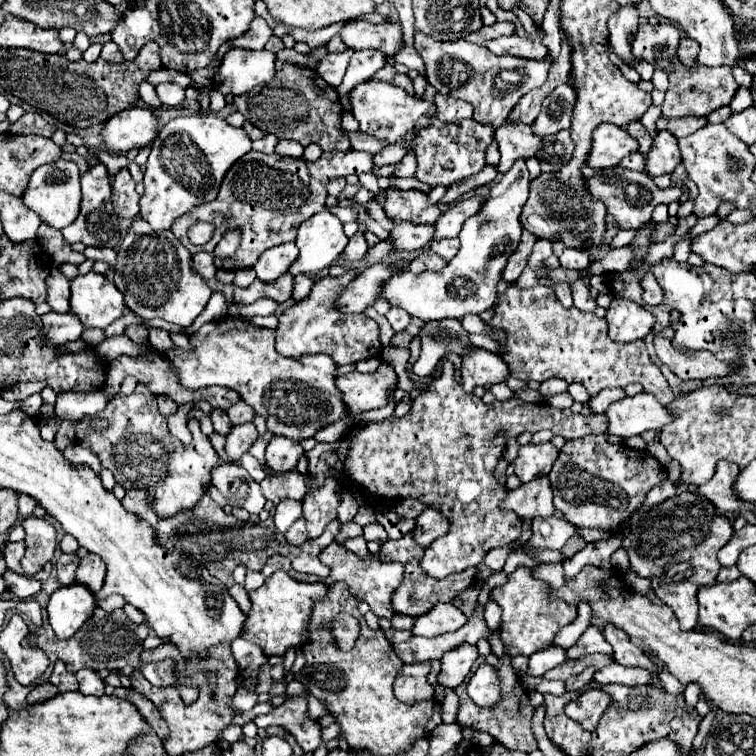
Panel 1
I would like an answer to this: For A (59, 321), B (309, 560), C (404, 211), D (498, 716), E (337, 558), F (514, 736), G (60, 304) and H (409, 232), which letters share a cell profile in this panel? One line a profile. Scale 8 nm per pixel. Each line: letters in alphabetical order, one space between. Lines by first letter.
A
B
C
D F
E
G
H

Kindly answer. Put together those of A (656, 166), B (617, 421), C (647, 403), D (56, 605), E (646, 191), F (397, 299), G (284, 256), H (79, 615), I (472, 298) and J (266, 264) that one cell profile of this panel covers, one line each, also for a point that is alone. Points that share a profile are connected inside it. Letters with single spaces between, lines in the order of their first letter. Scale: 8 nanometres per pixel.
A
B C
D H
E
F I
G J

